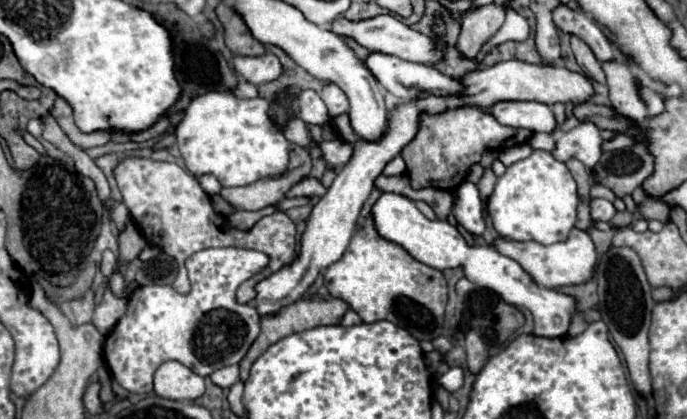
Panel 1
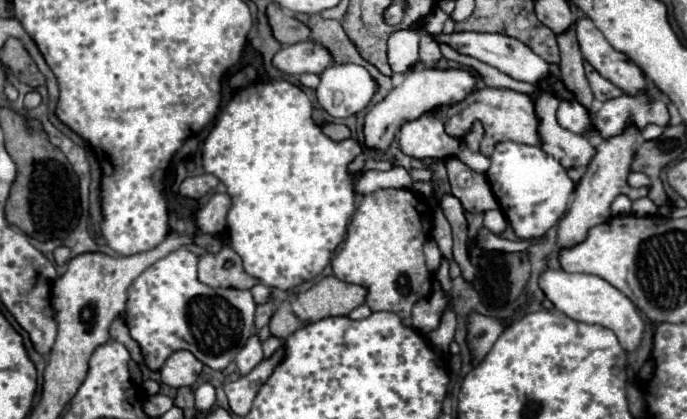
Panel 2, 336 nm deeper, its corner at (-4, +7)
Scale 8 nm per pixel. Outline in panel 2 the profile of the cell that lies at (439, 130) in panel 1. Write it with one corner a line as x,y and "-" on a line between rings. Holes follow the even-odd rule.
480,88
474,94
470,94
466,100
462,100
460,104
446,108
442,118
444,118
446,134
450,134
454,138
464,138
472,130
474,120
480,120
484,126
484,132
486,132
482,138
482,144
480,144
480,152
484,156
490,156
494,152
496,144
500,144
502,140
540,146
534,102
532,102
532,96
528,96
528,94
520,94
520,92
506,90
506,88

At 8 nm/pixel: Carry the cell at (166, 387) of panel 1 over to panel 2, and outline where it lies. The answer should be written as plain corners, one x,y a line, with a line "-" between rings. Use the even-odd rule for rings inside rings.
178,350
164,362
160,376
164,384
172,388
182,388
182,386
192,386
198,380
198,374
202,372
202,368
204,364
196,360
190,352

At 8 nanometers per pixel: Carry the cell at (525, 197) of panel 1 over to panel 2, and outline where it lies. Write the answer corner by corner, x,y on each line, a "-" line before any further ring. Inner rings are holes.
500,142
490,160
492,164
486,178
500,204
500,210
506,214
518,238
542,236
562,220
568,210
570,194
574,192
574,182
566,174
566,168
554,160
554,156
542,152
538,146

